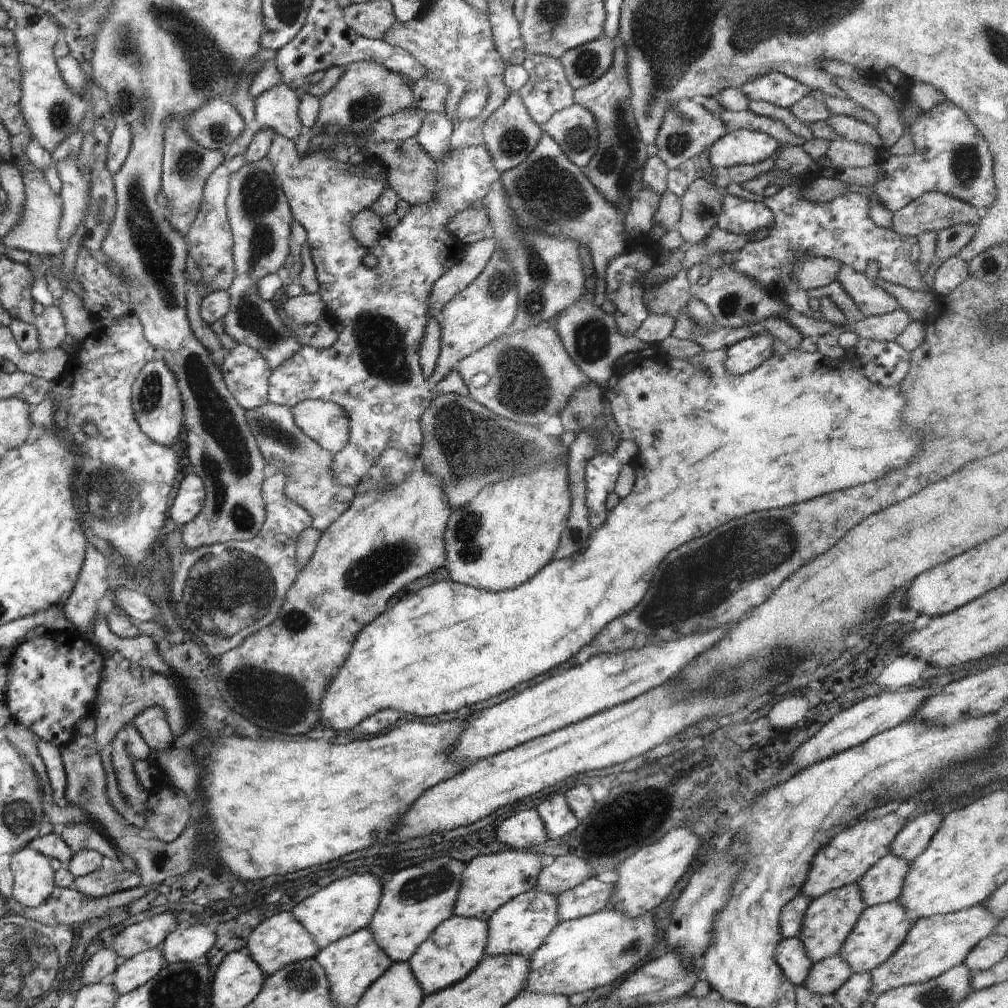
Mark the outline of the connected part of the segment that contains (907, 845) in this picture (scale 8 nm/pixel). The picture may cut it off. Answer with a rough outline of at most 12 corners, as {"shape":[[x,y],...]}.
{"shape":[[943,816],[906,822],[891,853],[911,863],[926,850]]}

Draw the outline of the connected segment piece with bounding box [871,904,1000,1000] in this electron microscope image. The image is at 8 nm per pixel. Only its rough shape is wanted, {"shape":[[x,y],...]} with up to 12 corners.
{"shape":[[980,904],[914,921],[872,1000],[961,965],[999,920]]}

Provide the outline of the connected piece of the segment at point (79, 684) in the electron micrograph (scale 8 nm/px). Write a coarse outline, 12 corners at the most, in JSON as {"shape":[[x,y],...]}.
{"shape":[[76,631],[20,644],[11,719],[61,748],[93,708],[100,652]]}

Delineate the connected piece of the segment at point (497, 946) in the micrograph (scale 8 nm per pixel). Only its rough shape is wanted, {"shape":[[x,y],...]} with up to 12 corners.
{"shape":[[532,889],[487,920],[485,954],[534,954],[560,922],[557,896]]}

